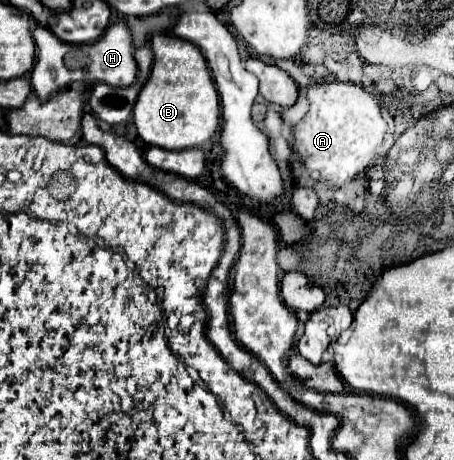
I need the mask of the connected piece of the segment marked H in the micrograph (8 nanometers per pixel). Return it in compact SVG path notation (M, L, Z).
M125 21L109 25L109 29L95 41L85 45L69 45L57 39L47 27L33 31L37 45L37 61L31 71L31 87L41 101L47 101L51 93L67 87L71 81L107 83L113 87L129 87L137 75L137 63L133 59L133 37Z

